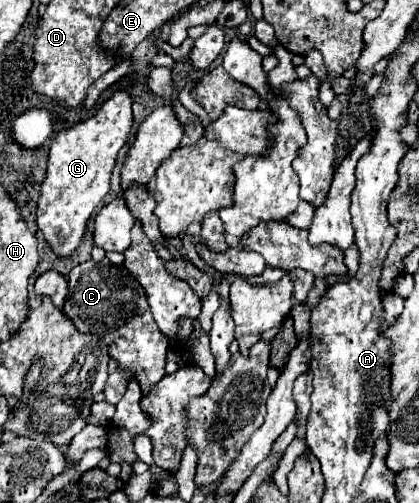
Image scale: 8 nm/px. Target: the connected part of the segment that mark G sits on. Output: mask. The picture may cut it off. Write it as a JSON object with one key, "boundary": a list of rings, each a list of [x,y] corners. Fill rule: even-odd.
{"boundary":[[[117,90],[89,120],[75,124],[53,140],[47,160],[47,174],[37,202],[37,226],[59,258],[67,258],[77,250],[91,212],[109,192],[111,170],[115,166],[117,152],[127,142],[131,124],[131,96]]]}

